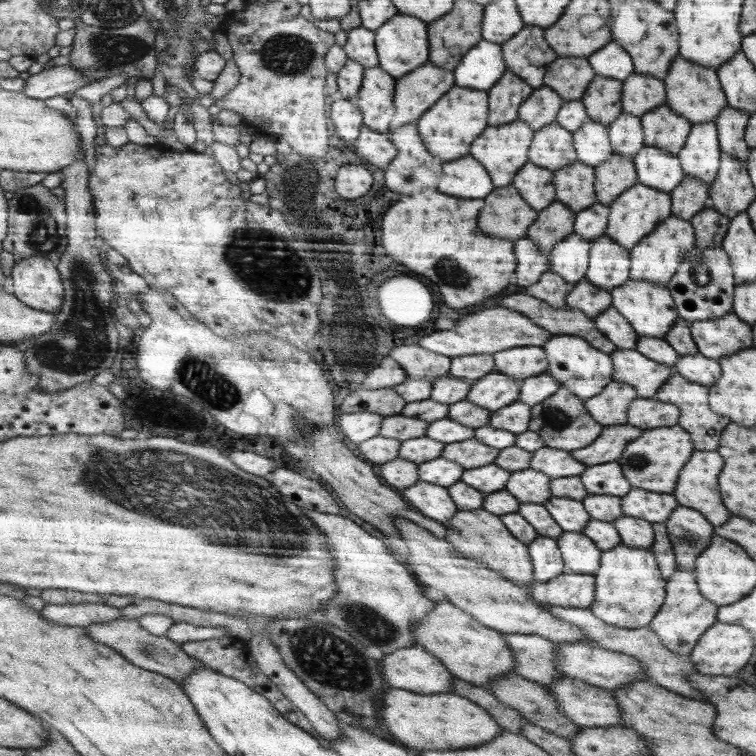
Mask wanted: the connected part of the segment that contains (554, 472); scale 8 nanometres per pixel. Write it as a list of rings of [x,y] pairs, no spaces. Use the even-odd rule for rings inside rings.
[[[540,448],[536,450],[536,458],[532,456],[530,468],[544,472],[550,478],[562,478],[562,476],[578,476],[584,470],[584,464],[574,460],[570,452]]]

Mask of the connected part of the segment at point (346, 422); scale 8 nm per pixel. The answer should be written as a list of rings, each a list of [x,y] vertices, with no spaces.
[[[372,412],[342,414],[338,420],[338,427],[345,439],[359,445],[379,435],[382,418],[384,417],[380,414],[372,414]]]

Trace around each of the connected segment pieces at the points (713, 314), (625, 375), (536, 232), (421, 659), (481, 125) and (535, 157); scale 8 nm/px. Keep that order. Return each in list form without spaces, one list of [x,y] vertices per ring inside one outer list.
[[[712,246],[712,248],[702,250],[702,254],[698,258],[700,258],[700,264],[704,264],[710,274],[710,280],[706,286],[698,286],[696,282],[690,282],[690,272],[694,270],[692,264],[688,264],[690,262],[690,252],[684,254],[684,260],[680,262],[676,274],[666,284],[673,300],[676,302],[681,319],[689,322],[720,318],[720,316],[728,315],[733,310],[736,278],[733,276],[733,266],[729,259],[729,253],[722,246],[716,246],[716,248]]]
[[[617,349],[610,353],[614,356],[613,380],[624,384],[634,384],[640,392],[640,398],[652,398],[666,379],[672,375],[672,369],[664,364],[658,364],[640,354],[636,349]]]
[[[555,201],[538,211],[536,220],[528,228],[527,238],[538,244],[542,256],[548,257],[558,243],[573,235],[576,213],[566,204]]]
[[[420,645],[398,649],[383,658],[384,680],[394,688],[432,694],[448,693],[454,687],[454,676],[449,669]]]
[[[458,87],[450,88],[424,116],[418,120],[416,128],[422,132],[422,140],[426,140],[426,148],[434,152],[434,156],[442,158],[444,162],[468,156],[470,144],[486,130],[489,123],[488,96],[486,91]]]
[[[556,122],[543,127],[533,135],[528,158],[529,163],[554,171],[576,163],[577,152],[573,144],[573,133]]]

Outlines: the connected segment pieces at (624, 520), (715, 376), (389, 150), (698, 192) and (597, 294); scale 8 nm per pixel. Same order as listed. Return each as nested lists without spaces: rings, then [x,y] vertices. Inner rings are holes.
[[[621,516],[612,522],[621,535],[621,544],[630,548],[650,549],[654,544],[655,534],[652,524],[640,518]]]
[[[700,353],[690,356],[679,356],[674,370],[680,375],[696,384],[711,385],[721,377],[721,368],[718,360],[708,358]]]
[[[365,126],[352,146],[356,147],[357,155],[362,160],[382,170],[387,170],[397,156],[396,147],[392,144],[389,132],[381,133]]]
[[[685,176],[681,184],[670,193],[672,199],[673,216],[681,217],[682,220],[690,220],[694,214],[709,205],[709,186]]]
[[[585,279],[576,282],[565,298],[567,307],[582,310],[590,318],[594,319],[610,308],[612,304],[611,294],[608,290],[602,290]]]

